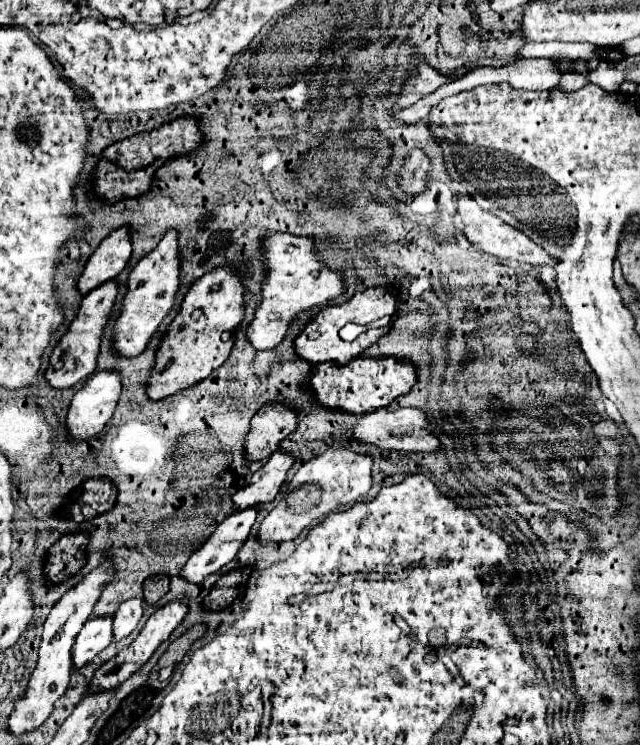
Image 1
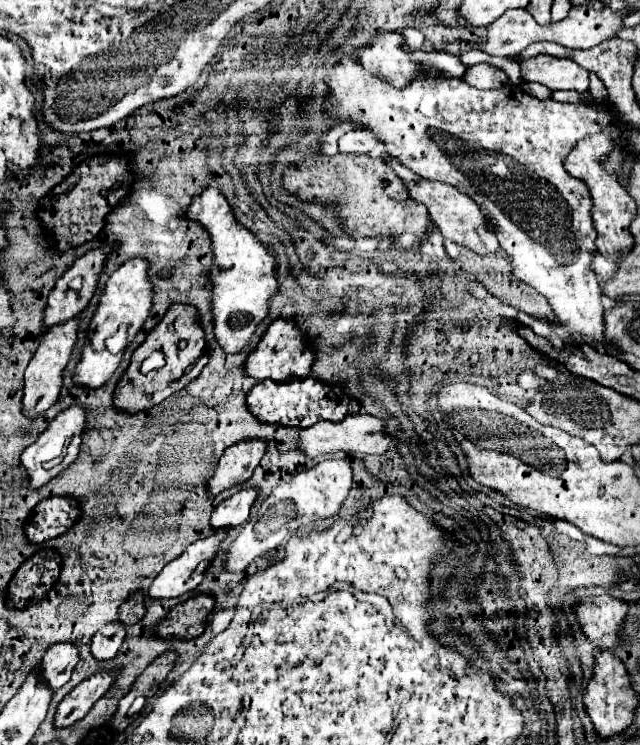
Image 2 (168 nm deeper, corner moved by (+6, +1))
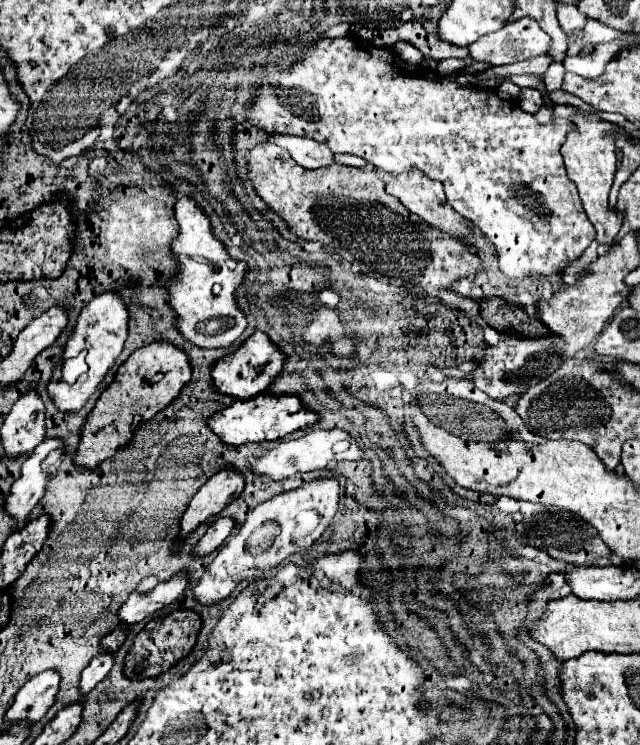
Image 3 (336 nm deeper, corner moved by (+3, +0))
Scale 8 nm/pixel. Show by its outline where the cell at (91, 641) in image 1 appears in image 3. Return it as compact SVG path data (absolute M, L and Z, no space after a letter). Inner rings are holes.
M54 669L42 671L34 675L30 681L26 681L26 685L16 693L14 703L6 713L2 729L12 727L12 723L16 721L28 721L30 725L40 721L54 703L58 685L60 685L60 673Z

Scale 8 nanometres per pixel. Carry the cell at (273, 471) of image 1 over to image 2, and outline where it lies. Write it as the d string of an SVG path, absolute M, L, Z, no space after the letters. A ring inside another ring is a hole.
M253 488L249 490L241 490L237 494L233 494L231 498L223 500L211 516L211 530L219 530L219 528L235 528L243 522L247 522L249 514L251 514L251 506L257 498L257 492Z

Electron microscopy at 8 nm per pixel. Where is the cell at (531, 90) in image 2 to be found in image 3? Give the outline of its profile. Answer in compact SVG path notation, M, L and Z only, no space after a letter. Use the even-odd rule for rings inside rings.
M520 89L518 103L524 111L538 113L538 109L542 107L542 93L538 89Z

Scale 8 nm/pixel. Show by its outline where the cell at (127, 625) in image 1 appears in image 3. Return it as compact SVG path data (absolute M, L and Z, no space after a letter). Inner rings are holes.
M100 651L100 653L90 661L90 665L82 671L82 679L80 679L80 689L82 689L82 693L92 691L94 685L100 683L100 681L110 673L112 665L114 665L114 655Z

